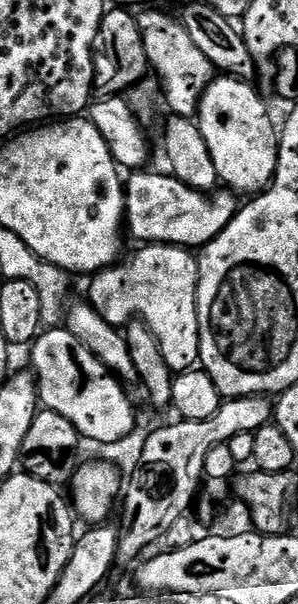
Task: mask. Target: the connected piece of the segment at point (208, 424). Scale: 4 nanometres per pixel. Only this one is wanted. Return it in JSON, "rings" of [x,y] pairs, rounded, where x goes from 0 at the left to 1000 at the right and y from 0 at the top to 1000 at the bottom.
{"rings":[[[822,654],[802,661],[758,661],[745,672],[735,674],[728,684],[695,694],[611,694],[584,700],[574,707],[530,707],[490,727],[490,735],[477,740],[477,755],[463,760],[463,775],[440,783],[436,793],[430,786],[430,798],[416,806],[416,825],[403,833],[403,846],[409,839],[409,866],[399,868],[396,899],[393,899],[393,922],[389,929],[399,937],[423,935],[436,930],[446,934],[460,930],[490,914],[497,906],[510,904],[523,896],[537,894],[591,866],[604,864],[624,853],[624,844],[654,838],[658,828],[668,825],[664,805],[685,800],[685,763],[698,757],[698,750],[728,737],[728,733],[768,733],[779,724],[792,724],[805,717],[832,717],[849,720],[856,714],[869,714],[886,705],[909,699],[913,689],[923,685],[926,674],[916,666],[889,654]]]}

